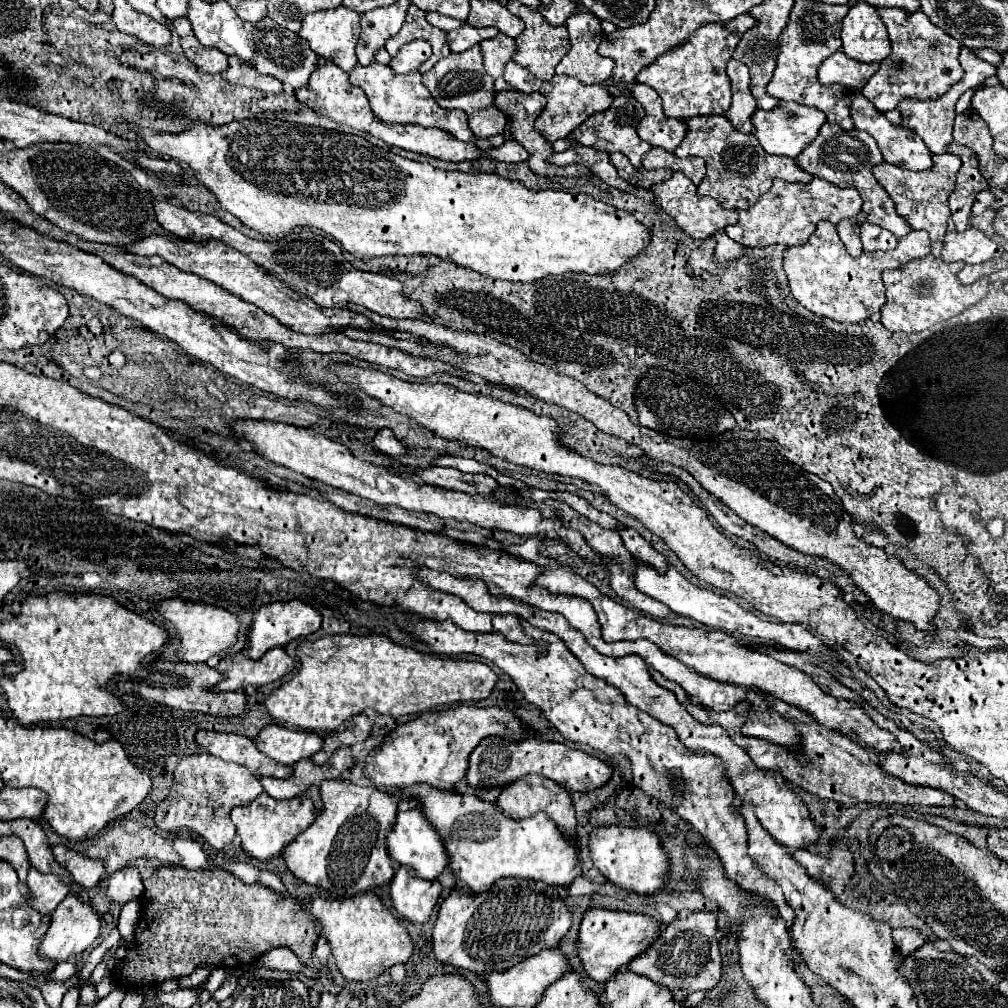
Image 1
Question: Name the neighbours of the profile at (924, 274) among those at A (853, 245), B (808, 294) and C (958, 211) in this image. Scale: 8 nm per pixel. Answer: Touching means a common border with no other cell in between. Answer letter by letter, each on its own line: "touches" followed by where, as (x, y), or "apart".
A: apart
B: touches (895, 268)
C: apart

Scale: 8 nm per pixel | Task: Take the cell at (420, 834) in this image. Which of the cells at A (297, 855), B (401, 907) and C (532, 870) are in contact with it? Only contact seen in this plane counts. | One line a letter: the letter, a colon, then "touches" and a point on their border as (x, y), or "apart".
A: touches (386, 841)
B: touches (415, 872)
C: touches (437, 833)

